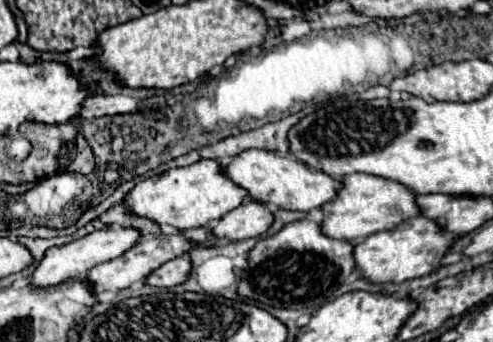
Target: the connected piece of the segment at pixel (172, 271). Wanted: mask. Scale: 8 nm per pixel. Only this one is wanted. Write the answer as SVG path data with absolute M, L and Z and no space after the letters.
M179 256L179 258L173 258L173 260L165 262L161 268L157 268L147 278L147 284L163 286L163 288L173 288L177 284L183 284L189 278L191 270L193 270L191 258L189 256Z

